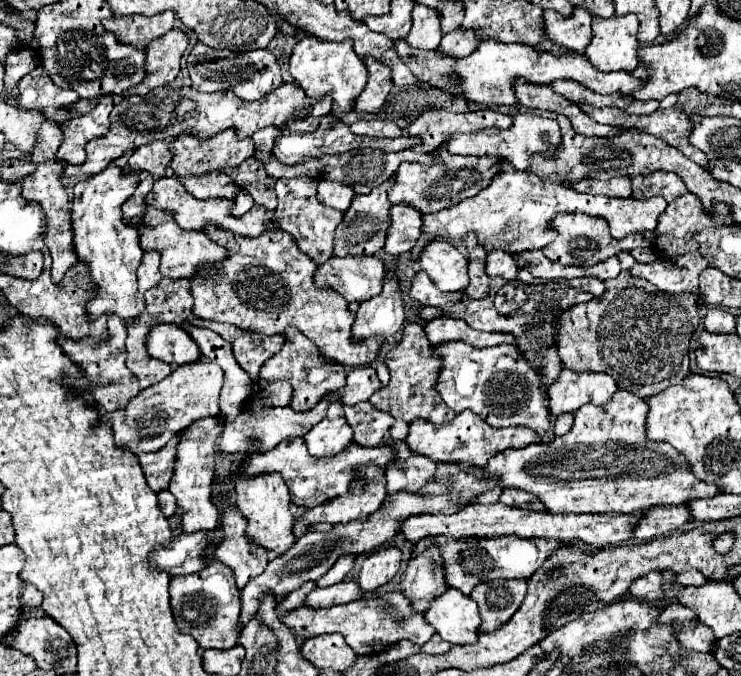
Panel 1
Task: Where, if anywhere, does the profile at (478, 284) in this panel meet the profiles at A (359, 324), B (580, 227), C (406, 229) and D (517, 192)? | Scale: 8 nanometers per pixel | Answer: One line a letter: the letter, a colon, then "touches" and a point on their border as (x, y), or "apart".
A: apart
B: apart
C: apart
D: touches (477, 240)

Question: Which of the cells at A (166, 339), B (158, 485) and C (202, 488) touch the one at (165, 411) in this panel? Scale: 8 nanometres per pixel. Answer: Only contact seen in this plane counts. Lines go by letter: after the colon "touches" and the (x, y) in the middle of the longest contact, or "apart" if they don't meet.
A: touches (188, 363)
B: touches (159, 448)
C: touches (197, 420)

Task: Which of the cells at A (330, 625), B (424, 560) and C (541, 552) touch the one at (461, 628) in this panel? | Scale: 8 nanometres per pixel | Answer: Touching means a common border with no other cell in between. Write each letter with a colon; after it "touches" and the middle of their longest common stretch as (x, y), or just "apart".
A: touches (428, 621)
B: touches (434, 598)
C: touches (459, 590)

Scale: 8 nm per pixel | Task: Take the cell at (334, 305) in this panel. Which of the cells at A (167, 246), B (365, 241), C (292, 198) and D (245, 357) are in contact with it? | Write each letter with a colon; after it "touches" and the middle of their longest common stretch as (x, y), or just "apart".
A: touches (212, 262)
B: apart
C: touches (298, 247)
D: touches (271, 334)

